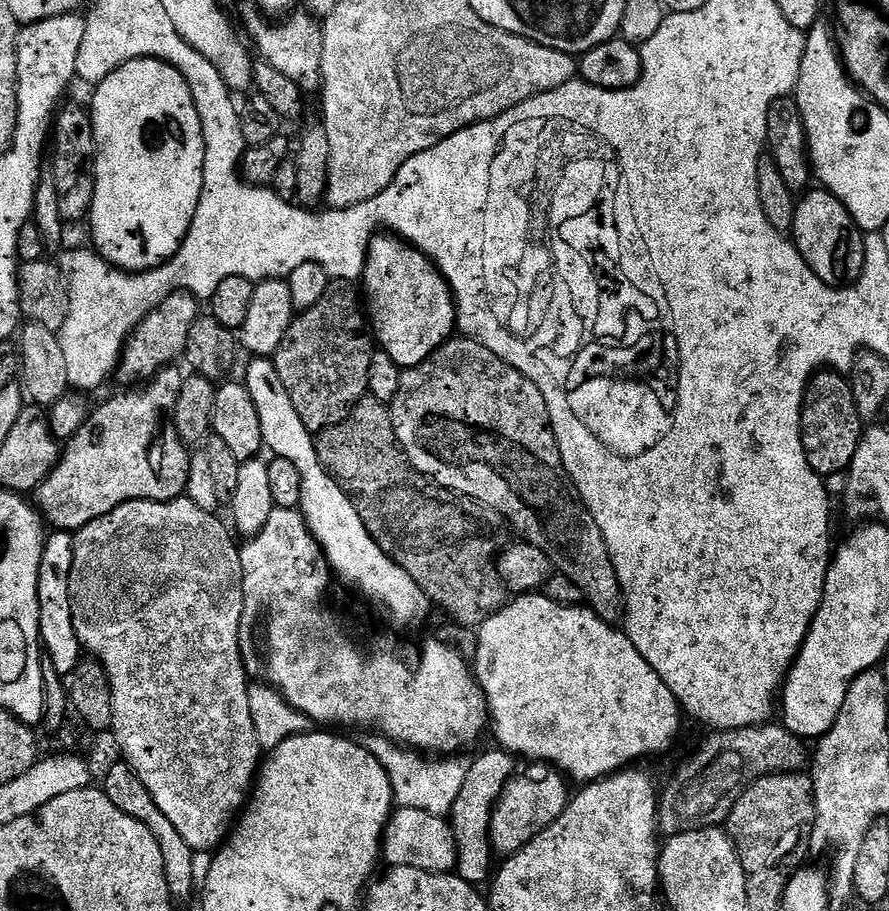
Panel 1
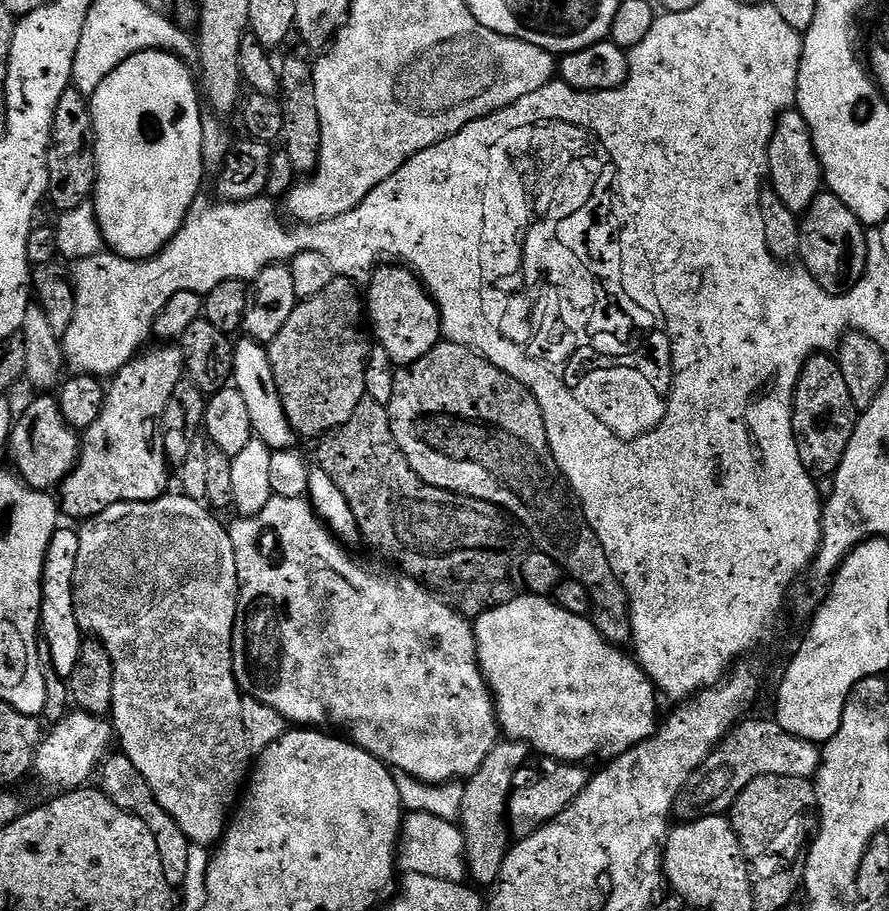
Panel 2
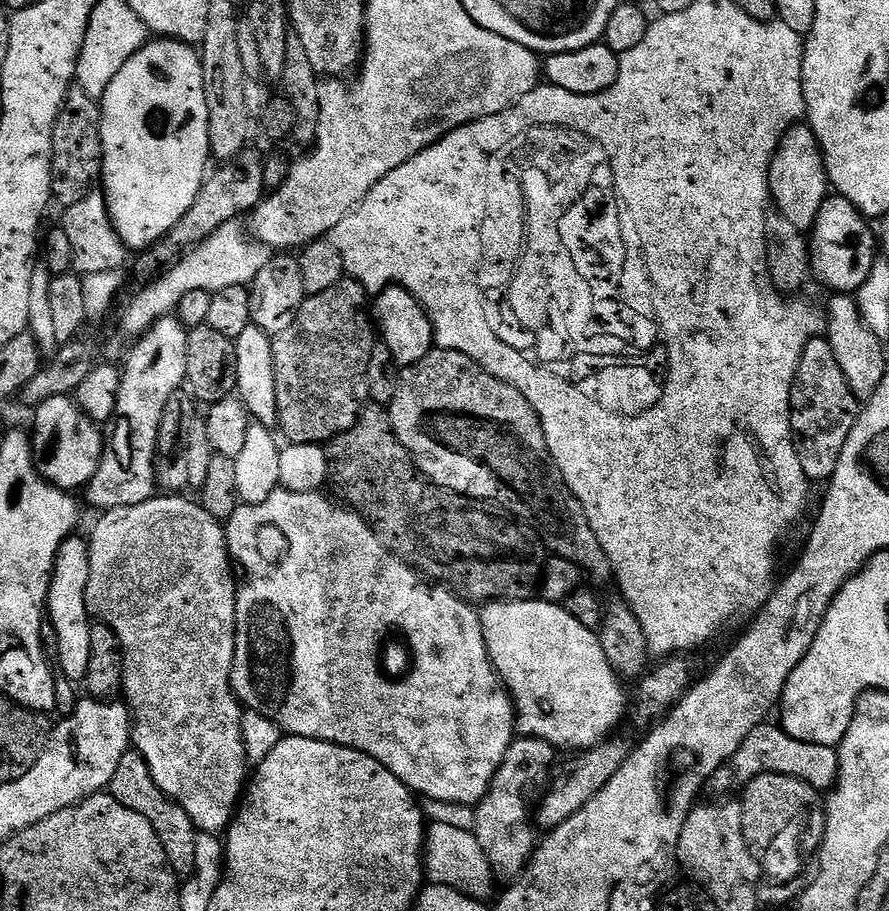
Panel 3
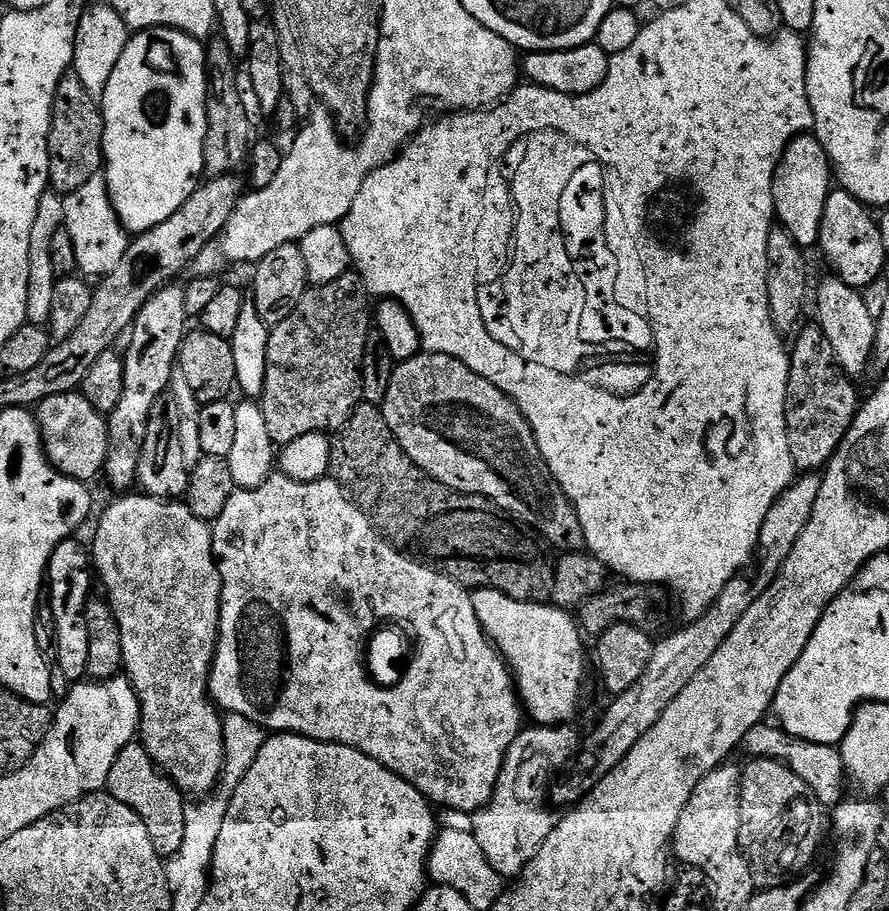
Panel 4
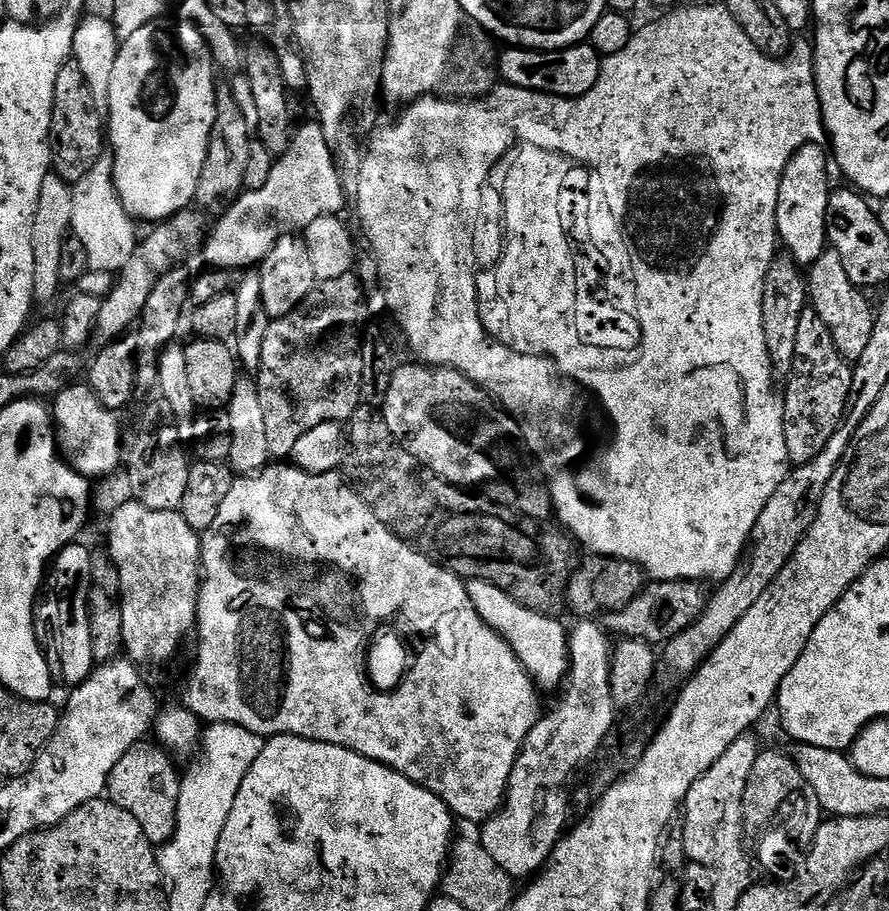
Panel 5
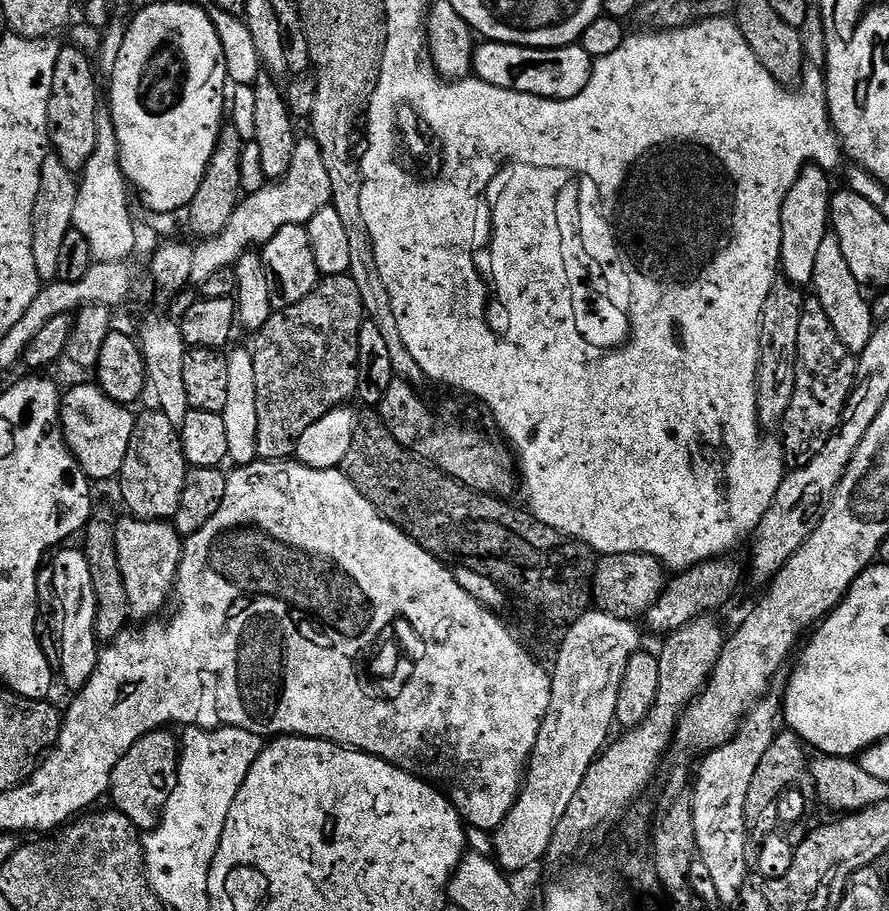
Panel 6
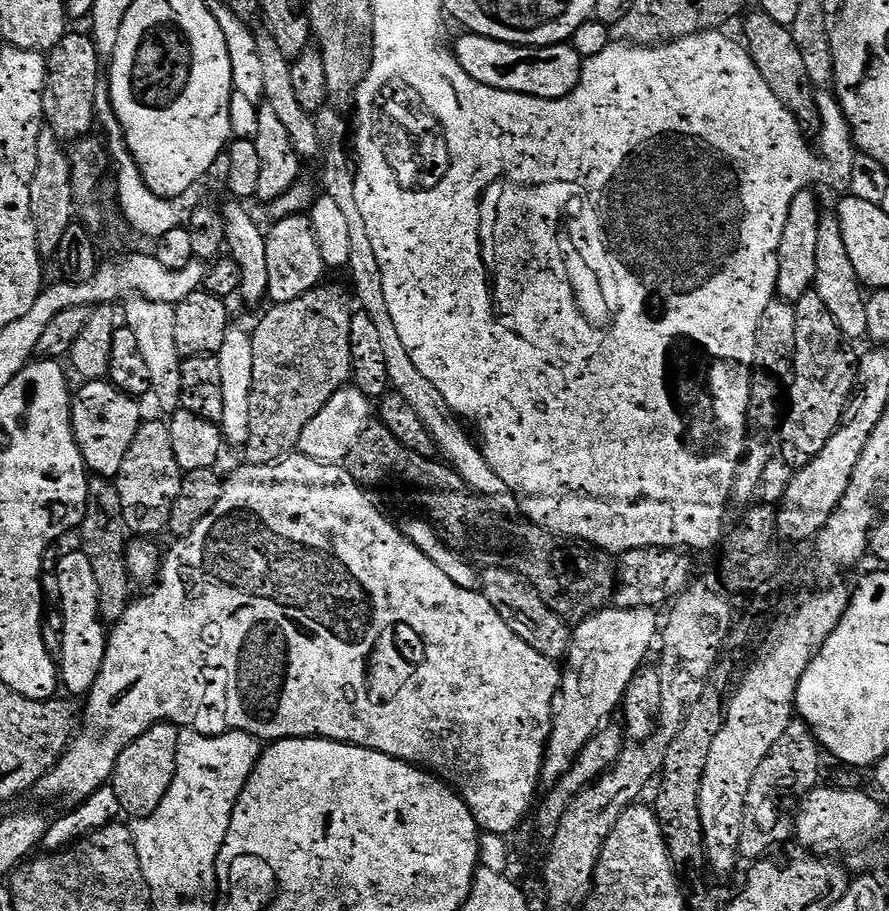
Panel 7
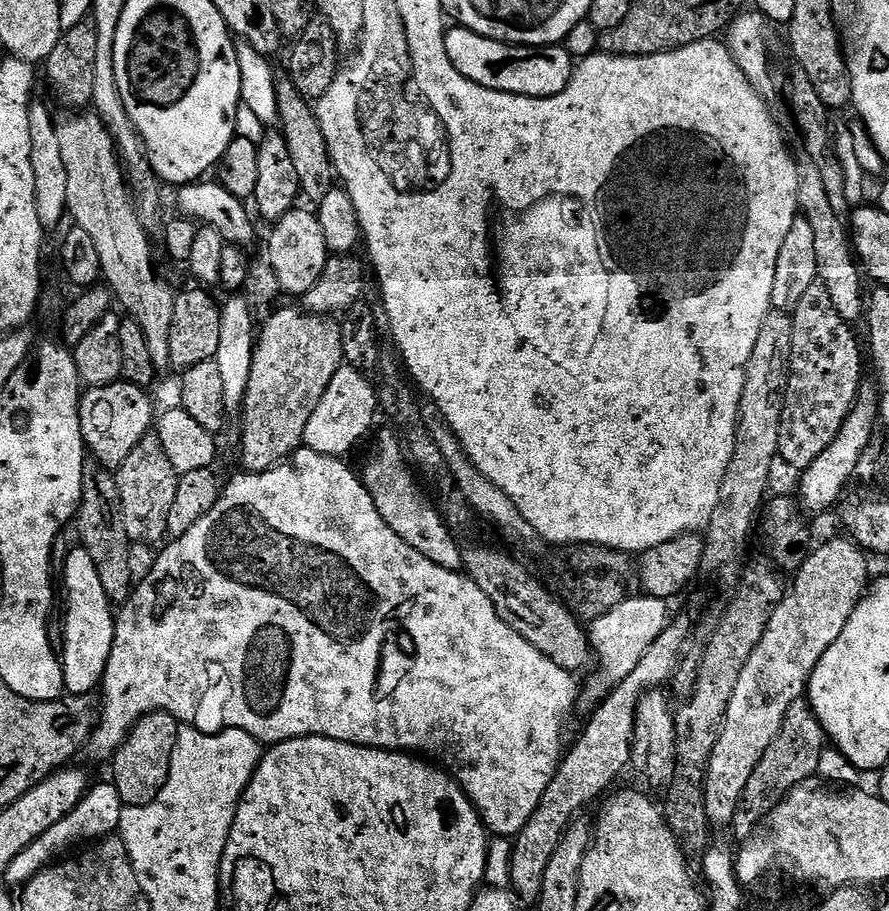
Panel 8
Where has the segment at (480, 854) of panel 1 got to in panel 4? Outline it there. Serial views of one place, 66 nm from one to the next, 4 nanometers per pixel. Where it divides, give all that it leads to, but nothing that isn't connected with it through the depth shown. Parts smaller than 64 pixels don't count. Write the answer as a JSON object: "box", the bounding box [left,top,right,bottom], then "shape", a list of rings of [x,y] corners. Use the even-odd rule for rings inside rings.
{"box":[471,726,581,878],"shape":[[[528,726],[514,738],[498,774],[498,782],[490,802],[473,815],[471,832],[482,846],[487,862],[490,862],[490,866],[503,878],[519,877],[538,854],[538,850],[542,850],[546,838],[550,838],[550,834],[556,829],[558,820],[555,815],[552,817],[550,785],[557,773],[568,767],[581,748],[580,736],[572,726]]]}

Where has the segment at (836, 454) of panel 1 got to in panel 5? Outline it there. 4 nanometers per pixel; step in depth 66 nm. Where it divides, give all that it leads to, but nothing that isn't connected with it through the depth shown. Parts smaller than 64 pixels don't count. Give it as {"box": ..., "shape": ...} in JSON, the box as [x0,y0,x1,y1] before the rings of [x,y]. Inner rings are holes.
{"box":[782,306,853,465],"shape":[[[811,306],[805,308],[798,321],[798,346],[794,346],[792,371],[786,376],[788,389],[782,392],[789,465],[814,462],[844,423],[853,395],[852,370],[853,365],[834,346],[834,337],[830,335],[826,322],[818,318]]]}

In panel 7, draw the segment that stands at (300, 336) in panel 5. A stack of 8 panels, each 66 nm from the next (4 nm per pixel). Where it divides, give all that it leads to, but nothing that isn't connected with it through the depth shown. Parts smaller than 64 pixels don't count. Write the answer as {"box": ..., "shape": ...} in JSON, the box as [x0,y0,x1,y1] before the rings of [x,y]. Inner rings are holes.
{"box":[242,286,354,464],"shape":[[[317,286],[311,288],[309,292],[302,294],[302,298],[294,298],[294,302],[272,304],[271,307],[269,307],[269,312],[257,322],[256,329],[251,329],[250,335],[252,345],[254,346],[254,386],[250,390],[250,438],[242,445],[242,452],[244,452],[243,459],[247,461],[247,463],[277,464],[278,461],[283,460],[284,457],[293,455],[300,447],[302,430],[306,430],[306,426],[310,426],[310,418],[314,418],[314,414],[318,414],[322,410],[322,406],[326,406],[326,402],[330,402],[330,398],[334,398],[334,394],[338,394],[338,390],[345,387],[352,379],[350,322],[352,321],[354,308],[350,303],[350,296],[347,291],[344,293],[340,288],[324,287],[325,286]]]}

